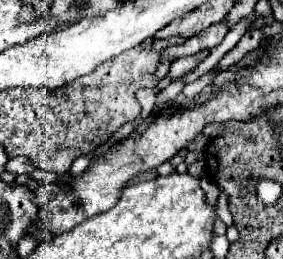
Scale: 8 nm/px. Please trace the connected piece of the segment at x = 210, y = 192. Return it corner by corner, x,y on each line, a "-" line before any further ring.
202,177
202,179
200,179
200,185
202,185
202,189
204,189
204,197
210,199
212,205
214,205
216,199
218,199
218,187
216,187
216,183
214,183
210,177

